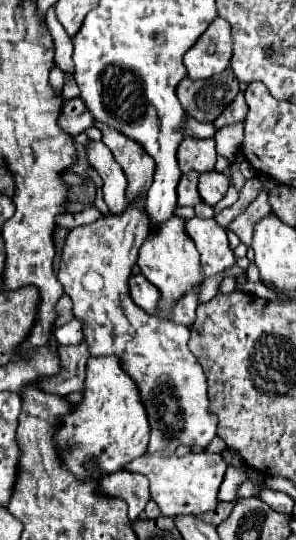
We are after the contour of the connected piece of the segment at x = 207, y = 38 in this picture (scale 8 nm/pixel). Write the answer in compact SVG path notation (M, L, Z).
M215 18L215 22L201 34L201 38L185 52L187 76L191 80L211 78L223 72L231 60L231 28L223 18Z

